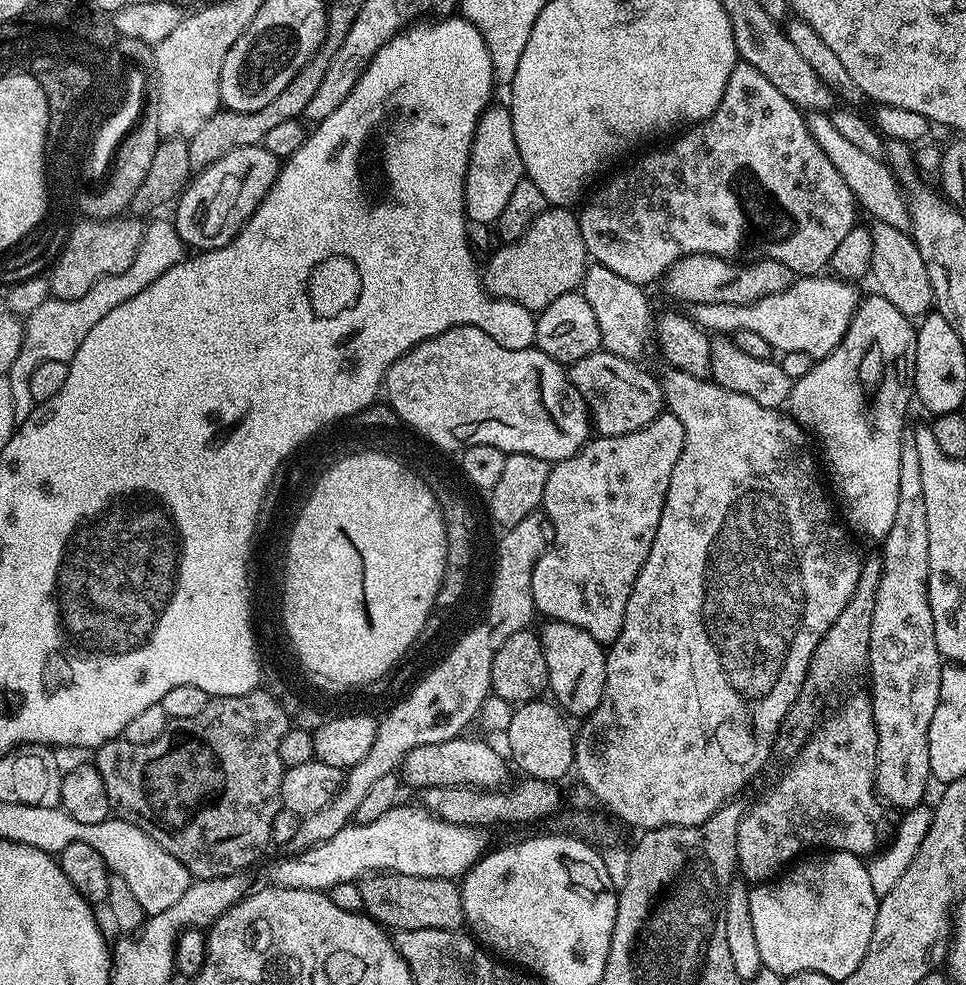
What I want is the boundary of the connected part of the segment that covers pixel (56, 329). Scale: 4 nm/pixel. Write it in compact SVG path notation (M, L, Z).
M153 217L151 219L153 221L150 220L145 225L142 244L130 270L120 275L103 276L82 298L72 300L49 298L25 319L22 348L14 358L6 377L10 386L11 401L14 402L14 422L17 425L26 422L37 406L31 397L30 389L30 379L35 367L42 365L43 362L71 361L95 323L100 322L106 314L114 310L115 306L140 293L150 282L156 281L166 270L170 270L171 266L185 257L186 245L182 243L175 223L162 217Z

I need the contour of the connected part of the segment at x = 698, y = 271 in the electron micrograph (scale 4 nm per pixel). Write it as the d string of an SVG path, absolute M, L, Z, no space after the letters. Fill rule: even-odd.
M684 256L677 264L673 264L664 274L662 287L672 300L680 304L753 304L772 294L778 294L791 286L794 273L782 262L773 260L757 260L748 262L745 268L736 267L731 260L718 259L716 256Z

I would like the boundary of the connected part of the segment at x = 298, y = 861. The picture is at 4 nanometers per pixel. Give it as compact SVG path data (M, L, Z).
M397 803L395 808L386 810L382 818L374 818L369 824L349 823L348 827L334 834L334 838L278 861L268 872L272 879L269 881L277 888L318 892L342 882L359 881L369 874L389 872L456 880L465 876L485 855L488 840L479 827L446 822L423 806L415 808L404 803Z

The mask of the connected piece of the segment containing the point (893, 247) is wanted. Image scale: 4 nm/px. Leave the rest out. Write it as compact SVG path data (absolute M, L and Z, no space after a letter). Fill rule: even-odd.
M873 223L870 231L874 250L872 251L871 279L876 279L875 291L895 306L901 314L909 318L923 318L933 311L936 295L930 282L930 274L926 270L926 262L922 262L922 254L918 254L918 246L909 233L880 224Z

